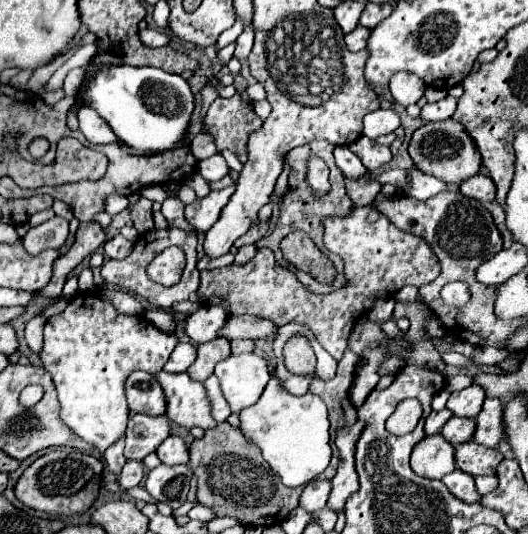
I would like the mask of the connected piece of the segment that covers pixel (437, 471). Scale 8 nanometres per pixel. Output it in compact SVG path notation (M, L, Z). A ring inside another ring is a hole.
M440 433L426 435L414 445L410 455L410 467L420 477L442 479L456 469L454 447Z

